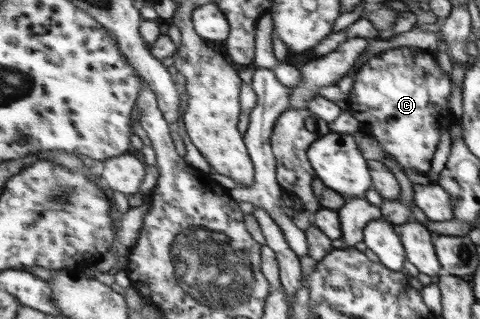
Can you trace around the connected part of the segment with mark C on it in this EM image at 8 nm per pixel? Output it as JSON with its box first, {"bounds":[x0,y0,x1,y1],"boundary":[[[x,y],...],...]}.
{"bounds":[348,46,458,175],"boundary":[[[403,46],[374,55],[359,67],[349,92],[348,110],[359,120],[361,132],[373,135],[404,168],[424,175],[431,170],[443,134],[441,122],[458,121],[449,112],[453,82],[431,54]]]}

